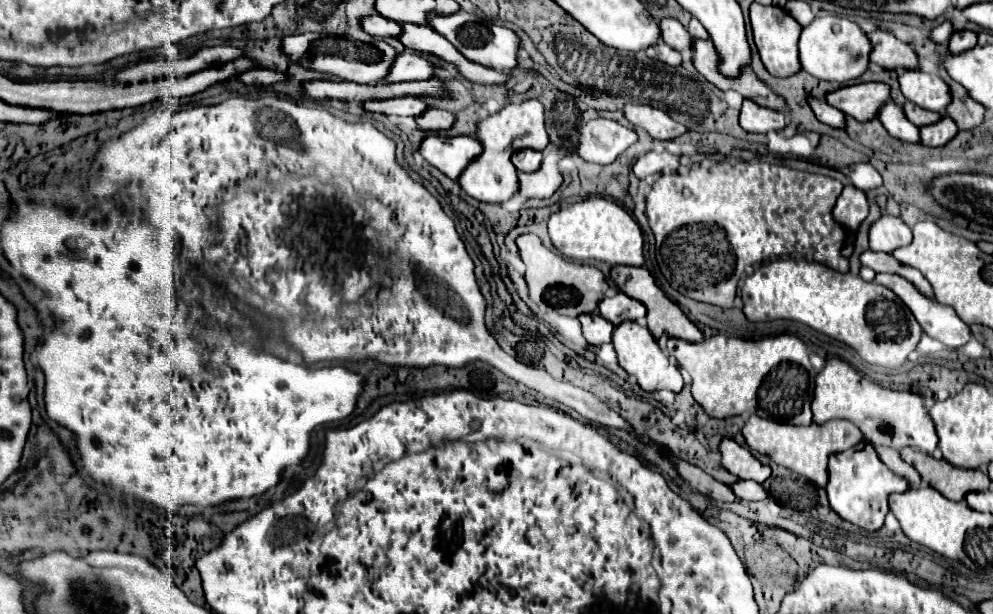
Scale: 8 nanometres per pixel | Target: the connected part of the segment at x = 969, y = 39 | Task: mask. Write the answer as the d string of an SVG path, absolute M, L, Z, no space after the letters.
M954 31L950 37L950 53L960 55L960 51L968 51L976 47L976 33L974 31Z

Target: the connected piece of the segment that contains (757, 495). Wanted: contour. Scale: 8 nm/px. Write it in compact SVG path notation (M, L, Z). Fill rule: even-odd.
M738 481L736 485L732 485L732 489L742 501L766 501L768 499L768 491L756 481Z

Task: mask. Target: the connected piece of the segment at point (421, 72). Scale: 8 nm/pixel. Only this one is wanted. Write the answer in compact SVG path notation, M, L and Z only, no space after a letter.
M400 53L400 59L396 59L396 67L392 67L392 75L388 75L388 83L430 79L436 71L438 71L438 65L428 61L426 57L412 55L412 53Z

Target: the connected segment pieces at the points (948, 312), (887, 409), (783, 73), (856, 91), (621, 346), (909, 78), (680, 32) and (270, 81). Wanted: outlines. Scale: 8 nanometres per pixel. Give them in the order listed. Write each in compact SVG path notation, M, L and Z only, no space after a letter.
M876 275L876 281L878 281L880 285L884 285L884 287L888 287L888 289L892 289L892 291L904 301L904 305L912 311L912 315L916 317L916 321L920 323L922 331L924 331L928 337L940 341L940 343L942 343L944 347L948 347L950 351L956 351L956 349L964 347L964 345L970 341L970 337L972 337L970 327L956 315L956 311L954 311L950 305L944 305L944 303L940 303L940 301L936 301L936 299L930 299L930 297L922 295L910 281L906 281L906 279L900 277L900 275Z
M830 359L816 377L814 401L812 401L814 423L826 423L830 419L848 419L860 427L864 439L872 445L886 445L894 449L914 447L924 453L932 453L938 447L938 435L934 423L924 409L922 397L910 391L884 389L874 381L860 377L846 361Z
M752 3L750 7L750 23L752 23L752 33L754 33L754 43L758 47L760 59L764 63L764 67L768 69L770 75L774 77L792 77L796 75L802 65L800 65L800 57L798 57L798 39L802 33L800 23L786 11L780 7L764 7L760 3Z
M884 83L846 85L826 95L828 105L840 109L842 113L858 121L868 121L876 117L876 111L880 111L880 107L888 99L890 99L890 87Z
M624 321L614 329L614 339L612 339L616 353L618 353L618 363L620 367L636 379L640 389L644 391L660 391L660 389L670 389L674 393L682 391L682 375L674 363L670 363L668 355L662 353L658 347L656 339L648 331L648 327L638 325L636 321Z
M904 69L898 73L898 81L900 81L902 95L918 107L942 113L950 103L948 85L934 73Z
M660 19L658 27L660 27L660 37L662 37L662 41L664 41L666 45L670 45L672 49L680 51L680 53L684 55L684 59L688 59L692 39L690 39L690 35L684 31L682 23L678 23L676 19Z
M252 69L244 75L238 75L240 81L244 81L246 85L274 85L274 83L282 83L288 81L286 73L280 71L272 71L272 69Z

